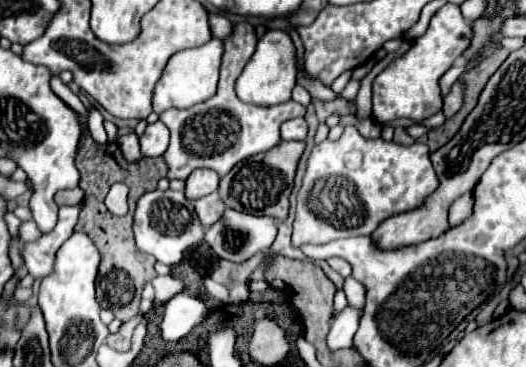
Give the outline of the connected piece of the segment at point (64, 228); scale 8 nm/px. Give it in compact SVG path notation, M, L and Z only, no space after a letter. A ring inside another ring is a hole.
M82 203L74 207L60 207L60 217L58 217L56 227L50 233L44 233L40 239L22 245L20 255L24 259L28 273L32 273L34 279L50 275L56 251L72 235L80 209L82 209Z

